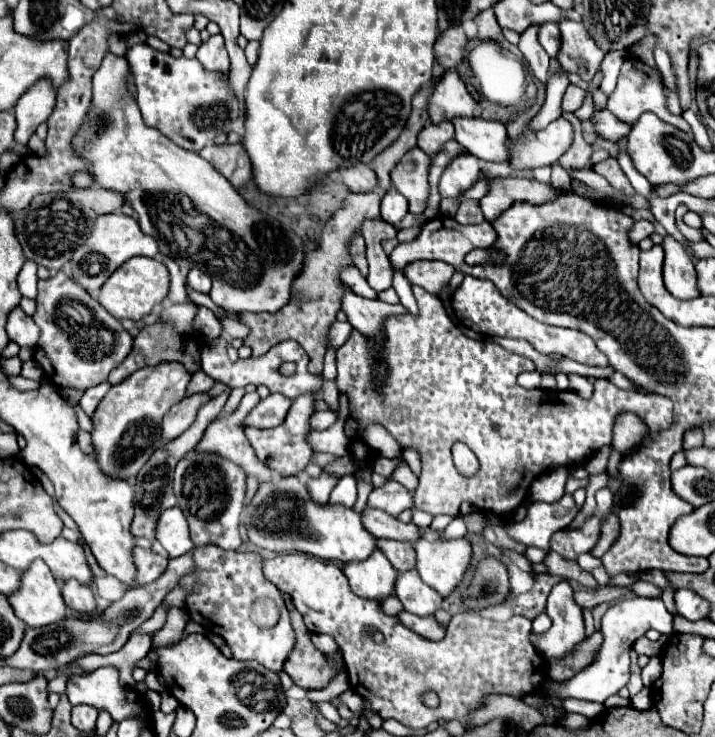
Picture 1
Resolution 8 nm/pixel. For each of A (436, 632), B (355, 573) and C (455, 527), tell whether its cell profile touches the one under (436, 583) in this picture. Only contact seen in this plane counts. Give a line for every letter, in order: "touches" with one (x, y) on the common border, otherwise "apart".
A: apart
B: apart
C: touches (450, 537)

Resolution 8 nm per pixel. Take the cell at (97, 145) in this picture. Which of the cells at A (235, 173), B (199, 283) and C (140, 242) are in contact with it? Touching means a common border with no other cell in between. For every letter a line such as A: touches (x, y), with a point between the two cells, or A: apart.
A: touches (217, 170)
B: touches (204, 273)
C: touches (147, 234)

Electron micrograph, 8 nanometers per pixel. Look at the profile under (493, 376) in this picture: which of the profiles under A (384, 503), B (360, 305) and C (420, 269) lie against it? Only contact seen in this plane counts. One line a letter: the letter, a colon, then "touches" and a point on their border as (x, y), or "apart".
A: touches (414, 500)
B: touches (386, 318)
C: touches (425, 290)

